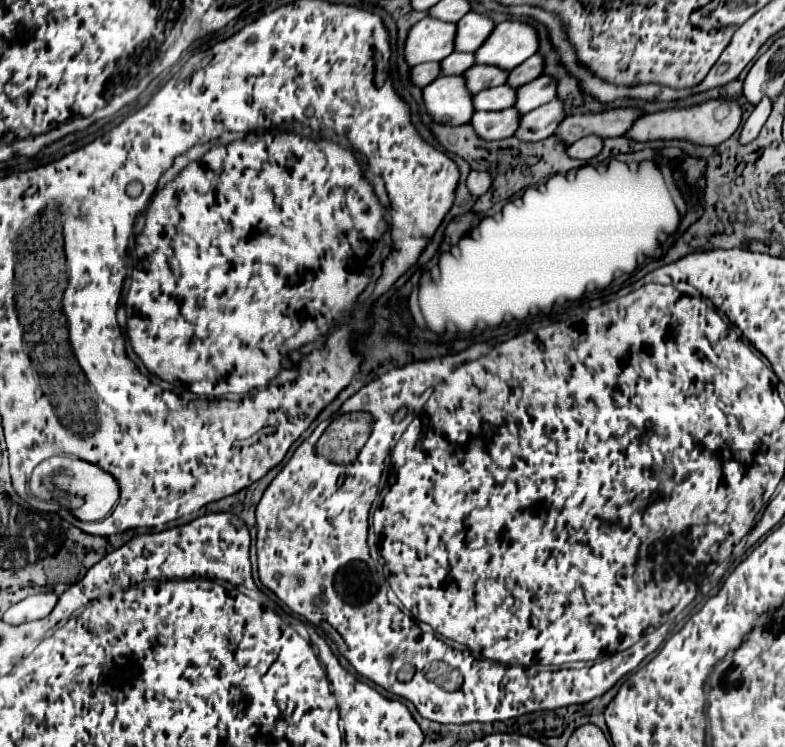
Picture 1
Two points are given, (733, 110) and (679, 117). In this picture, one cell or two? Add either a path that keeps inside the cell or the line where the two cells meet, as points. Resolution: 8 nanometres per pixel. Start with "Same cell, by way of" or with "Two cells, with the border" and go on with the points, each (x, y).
Same cell, by way of (726, 125)

